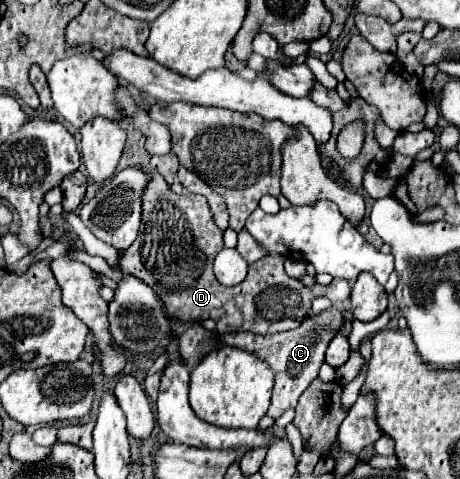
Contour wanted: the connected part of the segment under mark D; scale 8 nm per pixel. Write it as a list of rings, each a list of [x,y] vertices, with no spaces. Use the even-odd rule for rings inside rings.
[[[157,171],[149,173],[149,185],[141,197],[141,227],[137,241],[123,253],[121,271],[149,285],[165,309],[177,315],[183,323],[213,319],[217,333],[251,331],[251,333],[281,333],[295,329],[311,311],[315,295],[327,295],[333,303],[345,303],[351,293],[351,283],[333,279],[331,285],[305,287],[299,279],[285,273],[279,253],[269,253],[249,267],[243,283],[235,287],[221,285],[213,275],[213,259],[223,247],[223,231],[213,225],[209,205],[201,195],[177,195]]]

